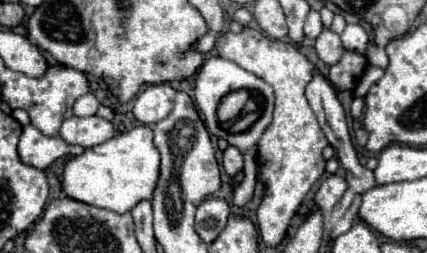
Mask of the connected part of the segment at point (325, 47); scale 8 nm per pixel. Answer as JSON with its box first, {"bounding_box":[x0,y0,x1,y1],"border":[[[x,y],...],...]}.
{"bounding_box":[315,28,345,66],"border":[[[325,28],[325,30],[317,36],[317,40],[315,40],[315,52],[317,52],[317,56],[319,56],[325,64],[331,66],[331,64],[337,64],[337,62],[339,62],[341,54],[345,52],[345,48],[343,48],[343,44],[341,44],[339,34],[335,34],[333,30]]]}

